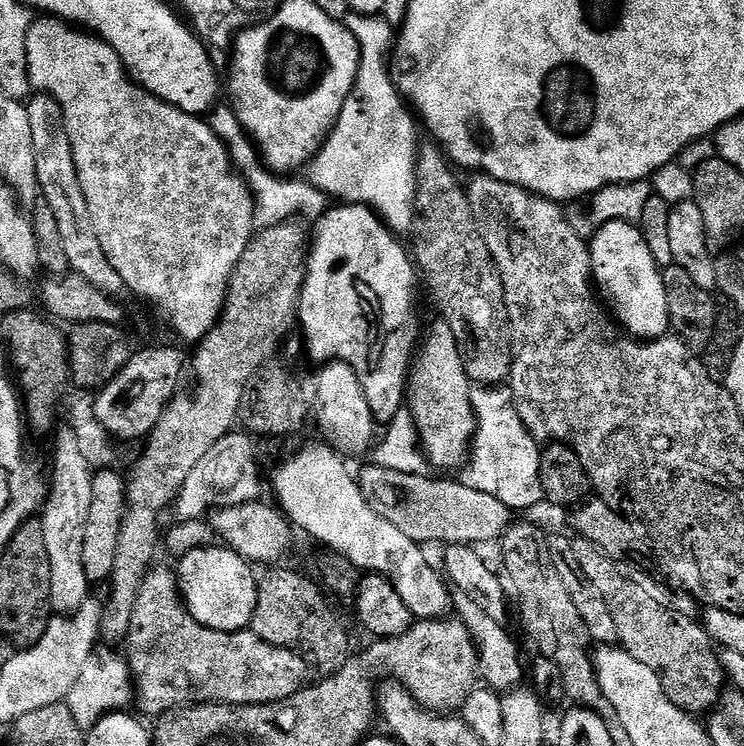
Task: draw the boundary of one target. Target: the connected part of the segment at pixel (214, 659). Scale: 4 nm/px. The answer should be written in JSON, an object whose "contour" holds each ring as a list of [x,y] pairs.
{"contour":[[[153,567],[145,576],[134,602],[134,618],[126,641],[126,659],[134,677],[134,704],[151,718],[193,704],[269,704],[285,700],[305,687],[305,657],[291,648],[279,648],[255,636],[250,630],[219,632],[202,626],[184,607],[178,580],[164,568]]]}

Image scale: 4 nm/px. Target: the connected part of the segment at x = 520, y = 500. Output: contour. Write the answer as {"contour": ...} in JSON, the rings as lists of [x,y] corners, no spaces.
{"contour":[[[475,385],[469,389],[469,400],[476,421],[466,467],[461,469],[460,484],[489,494],[513,512],[528,510],[542,504],[541,447],[515,412],[498,418],[497,387]]]}

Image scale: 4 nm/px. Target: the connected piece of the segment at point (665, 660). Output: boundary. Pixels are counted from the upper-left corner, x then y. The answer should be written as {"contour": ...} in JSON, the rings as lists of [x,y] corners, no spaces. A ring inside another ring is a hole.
{"contour":[[[576,536],[572,540],[575,560],[601,596],[614,622],[619,646],[654,671],[666,696],[678,708],[694,716],[712,710],[725,687],[726,677],[719,653],[703,625],[662,604],[646,587],[622,576],[622,569],[627,569],[627,561],[613,559],[588,539]]]}

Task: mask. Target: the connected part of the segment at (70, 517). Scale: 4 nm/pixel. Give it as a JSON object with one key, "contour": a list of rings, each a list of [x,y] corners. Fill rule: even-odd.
{"contour":[[[64,426],[55,433],[55,436],[56,449],[52,452],[52,480],[50,476],[50,483],[46,488],[46,499],[42,505],[42,527],[45,556],[50,564],[51,607],[57,613],[69,614],[76,612],[90,594],[88,591],[90,583],[82,566],[82,538],[87,510],[90,508],[91,482],[94,472],[88,468],[85,459],[82,458],[76,444],[74,430]]]}

